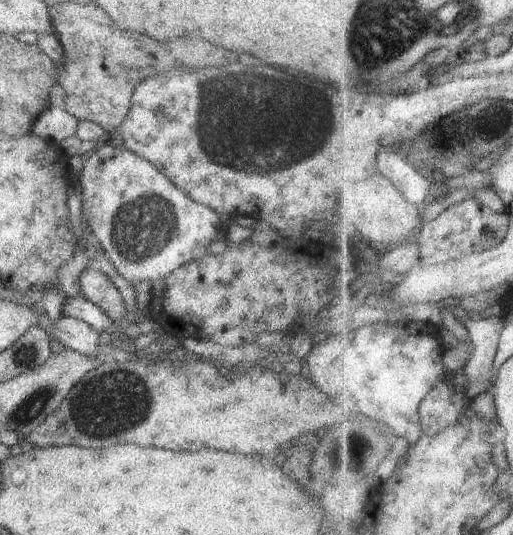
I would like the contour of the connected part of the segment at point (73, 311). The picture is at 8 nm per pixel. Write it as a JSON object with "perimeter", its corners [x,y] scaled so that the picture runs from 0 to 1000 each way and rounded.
{"perimeter":[[[129,555],[121,570],[121,587],[179,609],[191,622],[209,619],[222,630],[234,626],[232,611],[187,568],[166,555]]]}

